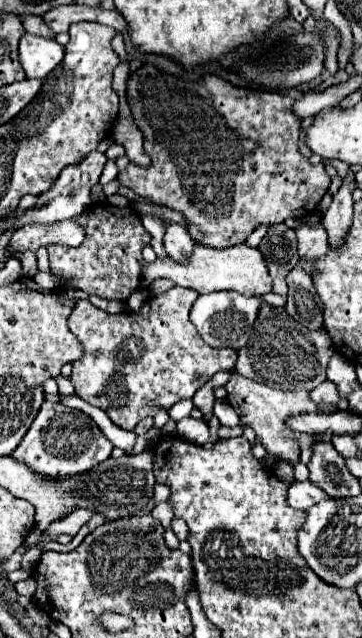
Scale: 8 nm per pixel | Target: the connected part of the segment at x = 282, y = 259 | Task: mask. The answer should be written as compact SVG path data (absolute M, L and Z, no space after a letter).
M290 227L288 229L280 229L280 235L276 239L266 235L258 249L266 257L266 263L268 263L268 269L270 269L270 277L274 281L272 291L280 293L280 295L286 295L288 287L286 287L284 277L298 263L294 229L290 229Z

